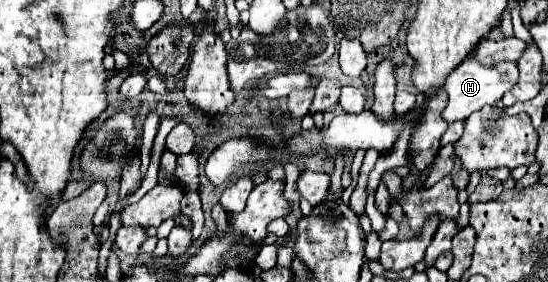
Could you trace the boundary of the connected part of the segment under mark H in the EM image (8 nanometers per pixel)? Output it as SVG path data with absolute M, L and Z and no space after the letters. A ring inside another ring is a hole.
M473 57L465 59L449 77L445 83L445 93L449 95L449 105L443 111L443 119L447 119L447 123L459 121L459 119L467 119L473 111L479 111L485 105L495 105L519 79L519 71L517 71L517 61L503 61L497 63L493 67L483 67L479 61L475 61Z

